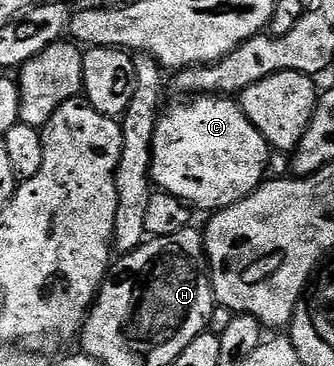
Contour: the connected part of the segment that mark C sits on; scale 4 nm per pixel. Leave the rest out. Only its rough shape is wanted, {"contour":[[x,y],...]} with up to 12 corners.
{"contour":[[233,97],[159,117],[150,177],[195,211],[244,200],[272,147]]}

